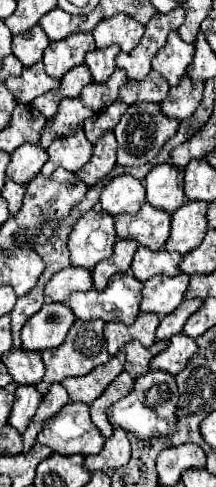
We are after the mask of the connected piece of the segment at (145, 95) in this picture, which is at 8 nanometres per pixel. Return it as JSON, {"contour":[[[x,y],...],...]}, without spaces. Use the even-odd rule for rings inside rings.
{"contour":[[[151,70],[151,74],[145,76],[141,82],[127,80],[125,86],[119,90],[119,100],[125,102],[127,106],[137,102],[161,104],[167,98],[167,94],[169,94],[169,84]]]}

